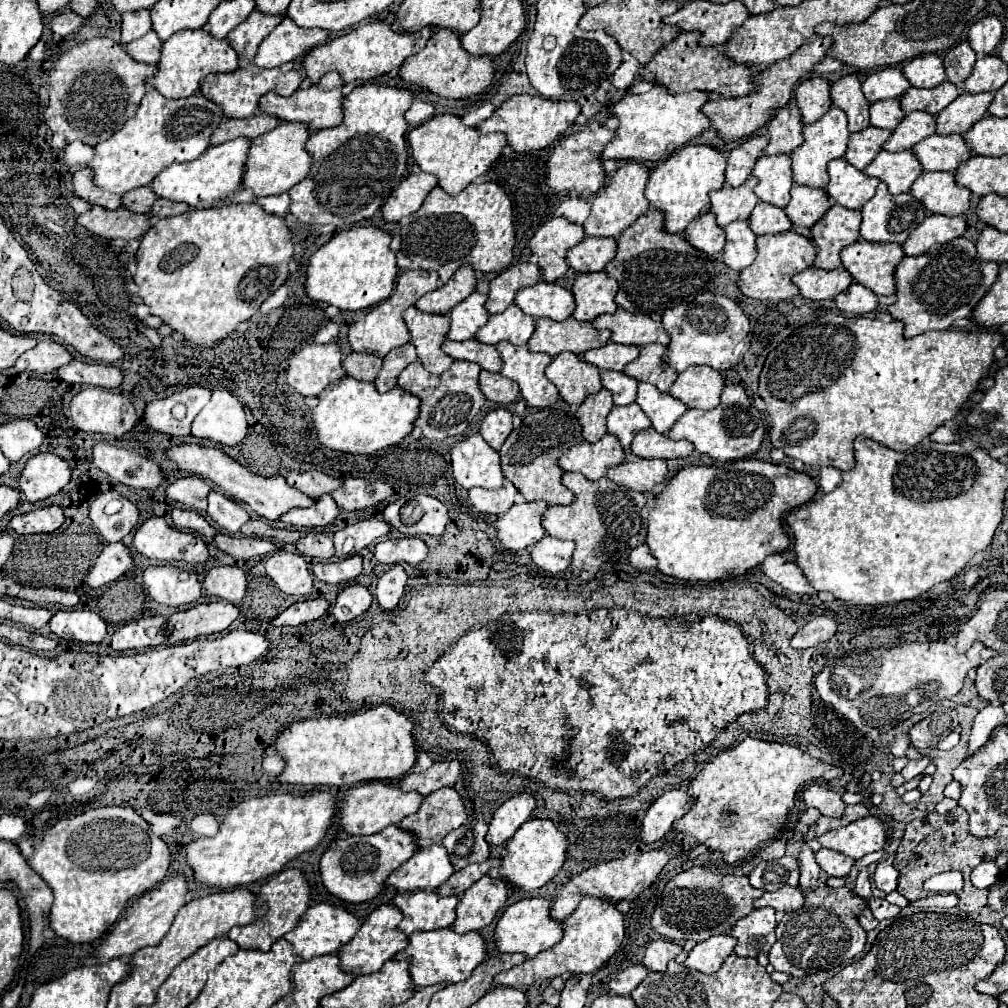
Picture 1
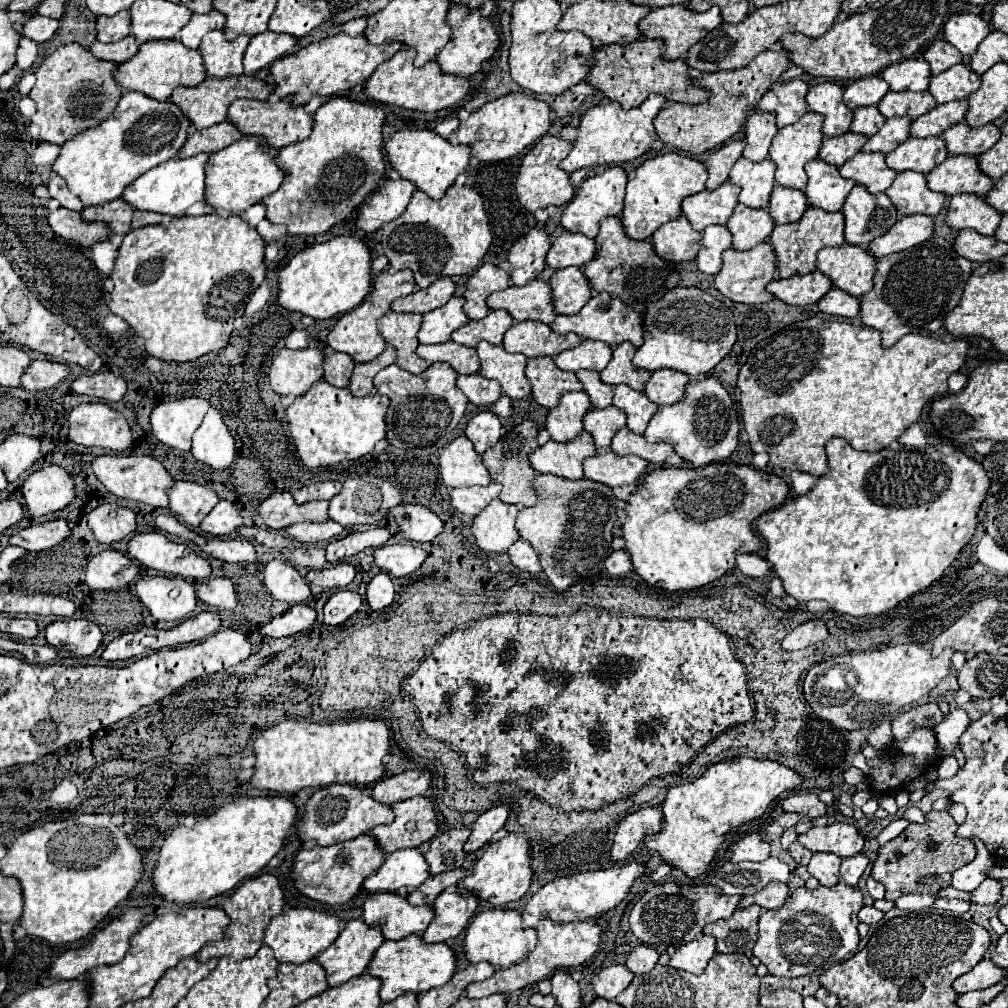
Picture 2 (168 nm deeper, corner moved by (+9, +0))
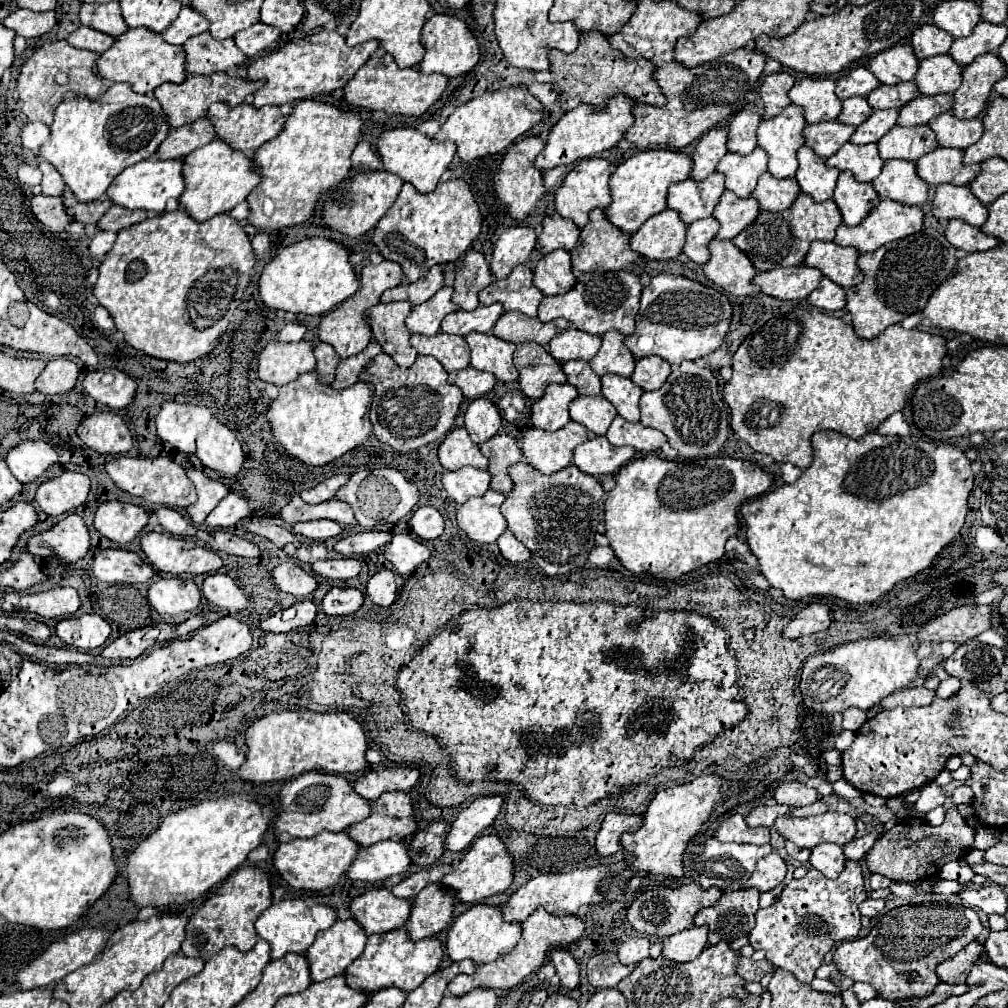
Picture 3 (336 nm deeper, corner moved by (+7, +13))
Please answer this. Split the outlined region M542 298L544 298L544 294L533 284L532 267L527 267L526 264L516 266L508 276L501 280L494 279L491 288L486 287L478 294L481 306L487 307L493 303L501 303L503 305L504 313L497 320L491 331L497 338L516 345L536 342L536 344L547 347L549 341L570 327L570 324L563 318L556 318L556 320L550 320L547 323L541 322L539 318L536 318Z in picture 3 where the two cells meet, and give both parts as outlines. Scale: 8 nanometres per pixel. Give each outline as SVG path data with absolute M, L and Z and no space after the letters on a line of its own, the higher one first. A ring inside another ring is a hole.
M526 264L516 266L501 280L494 279L491 288L486 287L478 294L481 306L501 303L504 311L518 311L532 317L536 317L542 298L544 294L533 284L532 267Z
M504 311L491 332L497 338L516 345L536 342L547 347L552 338L568 327L570 327L569 322L563 318L556 318L545 323L539 318L526 316L518 311Z

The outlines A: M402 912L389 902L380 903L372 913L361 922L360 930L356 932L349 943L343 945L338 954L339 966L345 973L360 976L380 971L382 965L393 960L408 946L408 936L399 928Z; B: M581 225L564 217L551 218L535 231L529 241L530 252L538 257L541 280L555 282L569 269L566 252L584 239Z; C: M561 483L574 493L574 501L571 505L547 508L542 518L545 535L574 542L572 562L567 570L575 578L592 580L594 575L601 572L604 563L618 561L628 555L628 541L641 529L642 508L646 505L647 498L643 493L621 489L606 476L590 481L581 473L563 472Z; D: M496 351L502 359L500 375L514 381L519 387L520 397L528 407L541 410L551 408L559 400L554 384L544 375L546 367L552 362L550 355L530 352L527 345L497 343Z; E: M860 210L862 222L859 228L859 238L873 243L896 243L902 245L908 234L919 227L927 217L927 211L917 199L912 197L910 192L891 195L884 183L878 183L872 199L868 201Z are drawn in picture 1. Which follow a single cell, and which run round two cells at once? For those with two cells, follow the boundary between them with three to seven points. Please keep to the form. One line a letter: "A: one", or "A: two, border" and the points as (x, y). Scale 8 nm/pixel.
A: one
B: one
C: one
D: one
E: one

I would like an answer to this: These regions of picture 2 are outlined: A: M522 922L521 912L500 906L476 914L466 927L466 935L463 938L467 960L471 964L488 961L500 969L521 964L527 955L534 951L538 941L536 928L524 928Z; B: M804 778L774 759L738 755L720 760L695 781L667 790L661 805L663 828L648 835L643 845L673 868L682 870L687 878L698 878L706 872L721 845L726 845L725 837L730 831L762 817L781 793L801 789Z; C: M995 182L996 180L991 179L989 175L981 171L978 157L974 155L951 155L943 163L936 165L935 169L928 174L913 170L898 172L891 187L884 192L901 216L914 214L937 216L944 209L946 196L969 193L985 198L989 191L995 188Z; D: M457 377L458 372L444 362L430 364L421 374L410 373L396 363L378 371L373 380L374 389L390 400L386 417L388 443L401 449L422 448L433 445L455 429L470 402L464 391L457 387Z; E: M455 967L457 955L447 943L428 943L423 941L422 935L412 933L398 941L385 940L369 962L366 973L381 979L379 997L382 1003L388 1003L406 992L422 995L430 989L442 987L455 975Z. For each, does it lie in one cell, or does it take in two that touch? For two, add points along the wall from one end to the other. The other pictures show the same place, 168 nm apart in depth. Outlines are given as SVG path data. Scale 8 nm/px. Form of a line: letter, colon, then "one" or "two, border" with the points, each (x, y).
A: one
B: one
C: two, border (927, 174), (928, 187), (931, 190), (941, 192), (945, 196)
D: one
E: one

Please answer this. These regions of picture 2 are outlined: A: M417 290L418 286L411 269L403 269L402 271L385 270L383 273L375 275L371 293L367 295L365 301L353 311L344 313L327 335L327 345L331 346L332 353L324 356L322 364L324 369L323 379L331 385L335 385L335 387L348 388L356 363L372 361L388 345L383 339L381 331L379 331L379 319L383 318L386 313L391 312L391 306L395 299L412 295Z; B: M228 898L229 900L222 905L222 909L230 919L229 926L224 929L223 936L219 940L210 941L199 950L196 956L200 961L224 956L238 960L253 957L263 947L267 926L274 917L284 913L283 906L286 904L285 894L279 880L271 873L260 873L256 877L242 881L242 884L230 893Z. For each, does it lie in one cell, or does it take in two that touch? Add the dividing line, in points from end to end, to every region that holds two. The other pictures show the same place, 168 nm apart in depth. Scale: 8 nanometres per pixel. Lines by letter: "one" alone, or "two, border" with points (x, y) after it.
A: two, border (332, 352), (346, 352), (356, 362)
B: one

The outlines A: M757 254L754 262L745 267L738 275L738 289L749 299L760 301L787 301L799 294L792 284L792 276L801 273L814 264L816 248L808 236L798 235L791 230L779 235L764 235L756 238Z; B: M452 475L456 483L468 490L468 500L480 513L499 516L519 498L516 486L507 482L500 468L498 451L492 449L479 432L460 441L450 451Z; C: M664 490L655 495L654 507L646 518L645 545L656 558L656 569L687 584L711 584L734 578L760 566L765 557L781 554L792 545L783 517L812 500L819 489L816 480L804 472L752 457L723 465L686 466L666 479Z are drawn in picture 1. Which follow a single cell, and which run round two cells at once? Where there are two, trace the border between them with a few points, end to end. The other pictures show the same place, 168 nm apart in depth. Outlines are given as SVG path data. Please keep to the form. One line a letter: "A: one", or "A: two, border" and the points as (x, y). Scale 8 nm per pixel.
A: one
B: two, border (505, 480), (500, 486), (495, 488), (473, 486), (468, 490)
C: one

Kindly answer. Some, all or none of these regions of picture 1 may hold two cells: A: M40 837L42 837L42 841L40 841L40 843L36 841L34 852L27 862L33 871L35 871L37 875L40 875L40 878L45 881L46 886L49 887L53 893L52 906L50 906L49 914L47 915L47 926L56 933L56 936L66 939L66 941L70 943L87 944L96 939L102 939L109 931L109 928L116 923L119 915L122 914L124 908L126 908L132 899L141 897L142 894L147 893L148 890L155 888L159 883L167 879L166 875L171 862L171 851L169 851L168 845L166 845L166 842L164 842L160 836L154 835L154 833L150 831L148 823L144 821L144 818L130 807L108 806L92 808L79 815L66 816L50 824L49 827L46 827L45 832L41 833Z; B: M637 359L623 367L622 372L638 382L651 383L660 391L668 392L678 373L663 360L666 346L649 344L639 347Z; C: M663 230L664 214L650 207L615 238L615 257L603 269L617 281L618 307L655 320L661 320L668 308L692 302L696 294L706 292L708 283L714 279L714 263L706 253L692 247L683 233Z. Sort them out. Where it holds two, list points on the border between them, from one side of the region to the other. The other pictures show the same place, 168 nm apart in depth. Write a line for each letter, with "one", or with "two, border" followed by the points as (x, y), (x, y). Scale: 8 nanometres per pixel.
A: one
B: one
C: one

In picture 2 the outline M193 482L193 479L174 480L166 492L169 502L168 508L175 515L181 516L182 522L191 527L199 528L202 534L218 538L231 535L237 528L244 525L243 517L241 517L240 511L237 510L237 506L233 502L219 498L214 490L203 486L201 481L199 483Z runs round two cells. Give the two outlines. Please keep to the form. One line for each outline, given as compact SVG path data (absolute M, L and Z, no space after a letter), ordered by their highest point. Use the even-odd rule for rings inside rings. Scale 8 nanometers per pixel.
M174 480L167 489L168 508L175 515L181 516L182 522L191 527L199 527L201 521L212 507L220 500L214 490L206 488L194 480Z
M220 498L215 507L204 515L198 528L202 534L224 538L242 527L243 521L237 506L228 499Z

